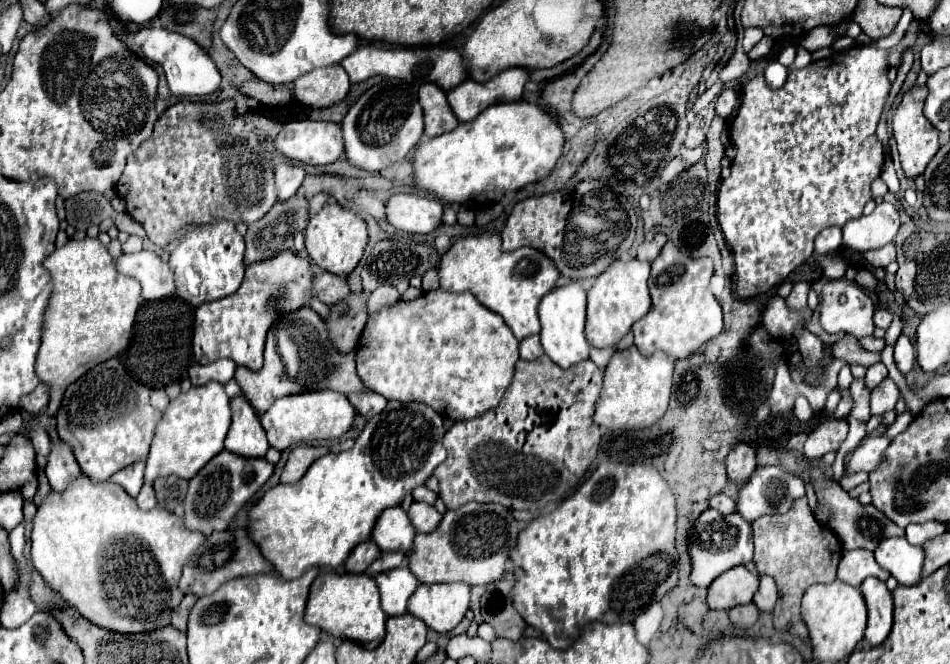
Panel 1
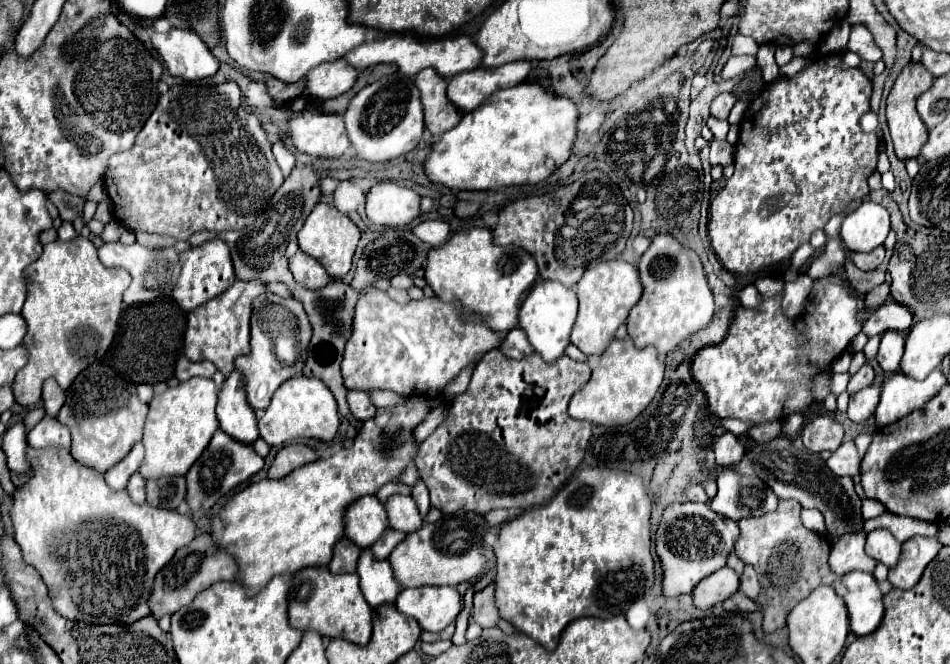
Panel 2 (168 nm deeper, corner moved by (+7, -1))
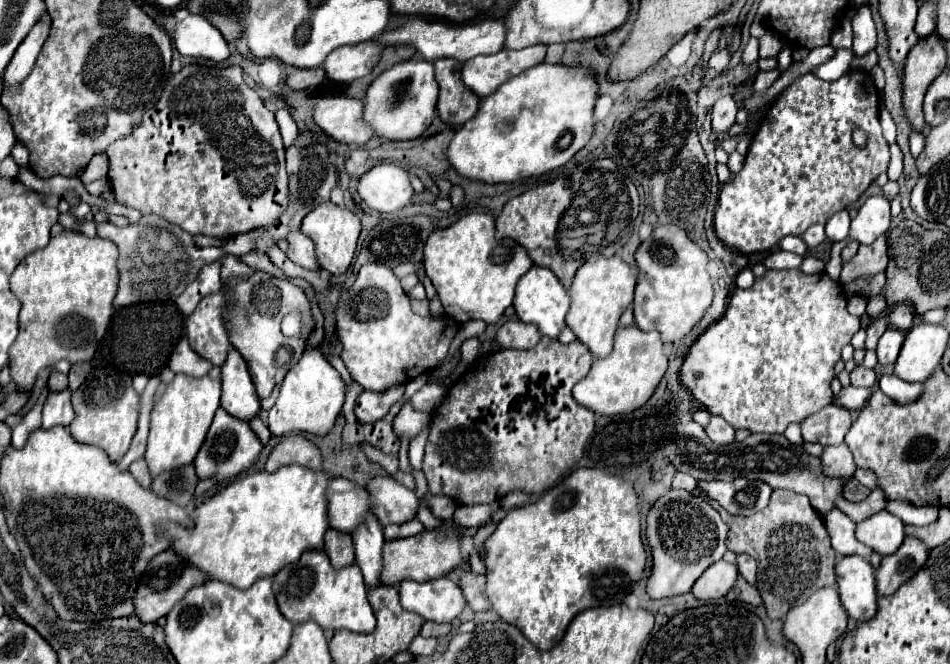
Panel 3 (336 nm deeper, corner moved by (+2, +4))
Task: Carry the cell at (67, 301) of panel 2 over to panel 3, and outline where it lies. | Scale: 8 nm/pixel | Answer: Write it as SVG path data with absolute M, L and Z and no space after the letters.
M63 230L61 234L53 236L43 250L31 252L19 264L19 268L11 274L11 290L21 302L19 336L9 348L9 368L17 388L31 390L39 370L53 366L59 360L77 364L93 358L97 344L113 316L113 296L117 292L117 282L117 246L111 240L103 240L99 236L87 238L85 234L71 230Z

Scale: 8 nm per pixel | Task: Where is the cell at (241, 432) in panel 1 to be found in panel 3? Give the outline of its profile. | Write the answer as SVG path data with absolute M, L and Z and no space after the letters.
M235 348L229 350L225 364L221 366L221 380L223 380L221 406L229 410L231 416L249 422L253 416L259 414L261 406L255 394L255 386L251 382L245 360L239 356Z

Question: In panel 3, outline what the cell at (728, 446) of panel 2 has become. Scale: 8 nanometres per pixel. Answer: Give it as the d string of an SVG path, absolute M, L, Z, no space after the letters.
M711 416L709 424L705 426L705 432L715 444L729 444L735 440L733 426L729 426L721 416Z

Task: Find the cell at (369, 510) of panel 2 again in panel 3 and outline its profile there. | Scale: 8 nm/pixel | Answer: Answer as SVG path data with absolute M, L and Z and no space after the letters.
M331 478L327 488L329 500L329 526L341 532L353 532L363 520L369 506L369 494L363 486L357 486L345 478Z

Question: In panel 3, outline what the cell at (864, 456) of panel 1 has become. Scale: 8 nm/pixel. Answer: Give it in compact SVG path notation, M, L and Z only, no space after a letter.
M845 444L839 446L825 446L821 454L821 468L823 474L829 478L851 478L857 470L853 462L853 454Z

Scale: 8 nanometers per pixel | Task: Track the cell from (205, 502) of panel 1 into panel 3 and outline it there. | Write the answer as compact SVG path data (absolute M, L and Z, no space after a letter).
M219 406L219 410L215 412L215 418L213 418L213 424L207 432L207 438L195 458L197 476L199 478L215 478L217 482L237 476L239 472L251 468L251 464L257 460L261 448L263 448L263 444L257 438L257 434L249 428L249 422L231 416L229 412L225 412L225 408Z

